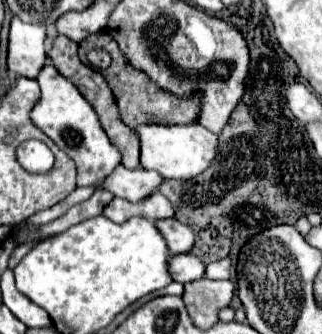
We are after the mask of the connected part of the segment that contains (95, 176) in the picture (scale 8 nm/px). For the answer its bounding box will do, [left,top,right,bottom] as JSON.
[31,62,121,190]

